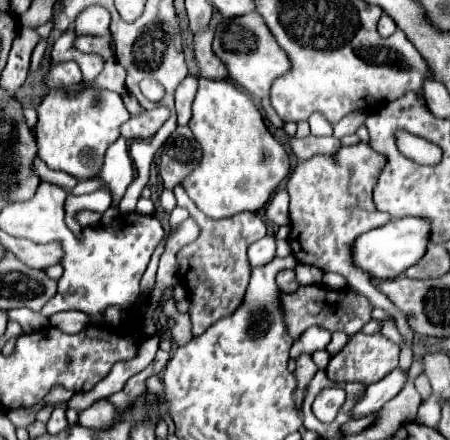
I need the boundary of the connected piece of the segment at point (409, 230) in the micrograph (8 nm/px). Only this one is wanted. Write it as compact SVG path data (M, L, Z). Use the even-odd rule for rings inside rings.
M400 218L390 220L390 224L384 224L382 228L370 230L362 234L354 244L354 264L358 264L362 270L370 272L376 280L396 278L406 268L414 266L424 254L430 244L430 220L422 218Z

